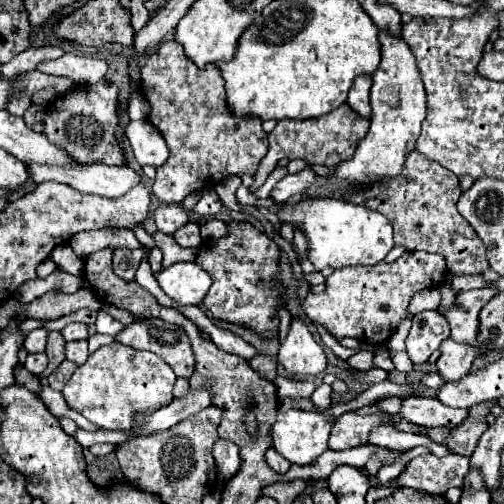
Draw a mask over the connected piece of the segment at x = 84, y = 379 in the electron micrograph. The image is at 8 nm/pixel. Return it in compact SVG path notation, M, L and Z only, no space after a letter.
M113 342L95 350L89 360L73 372L71 380L63 388L63 396L73 410L81 412L99 428L131 434L131 430L135 430L137 414L153 414L173 400L175 382L175 372L157 354Z

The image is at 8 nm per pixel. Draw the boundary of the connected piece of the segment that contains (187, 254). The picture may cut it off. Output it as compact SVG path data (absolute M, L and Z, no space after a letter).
M155 232L153 234L153 240L161 248L163 254L162 266L164 268L177 262L194 261L195 256L197 256L197 250L193 250L193 248L189 248L189 250L187 248L181 248L173 240L173 236L165 236L163 232Z

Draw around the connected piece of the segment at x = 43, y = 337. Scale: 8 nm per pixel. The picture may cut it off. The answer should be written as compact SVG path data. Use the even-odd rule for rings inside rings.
M39 328L39 330L33 330L25 336L25 342L23 346L27 348L27 352L43 352L45 350L45 342L47 342L47 332L45 328Z

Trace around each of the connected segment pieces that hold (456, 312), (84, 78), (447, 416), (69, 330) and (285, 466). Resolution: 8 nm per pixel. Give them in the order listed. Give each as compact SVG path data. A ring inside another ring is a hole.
M481 288L481 290L467 290L459 292L455 298L455 304L445 312L445 318L451 326L451 338L457 342L471 344L479 348L477 344L477 330L479 330L479 310L497 294L493 288Z
M65 54L59 60L47 60L37 66L39 72L45 74L57 74L57 76L67 76L75 80L77 84L95 84L99 82L107 70L109 64L99 58L91 56L77 56L77 54Z
M401 398L399 416L419 426L459 426L467 410L447 408L435 398Z
M69 324L61 330L63 338L69 342L69 340L87 340L87 326L85 324Z
M269 448L269 450L267 450L265 460L267 460L269 468L271 468L273 472L277 472L277 474L285 474L285 472L289 470L289 466L291 466L291 462L287 462L279 452L275 452L275 448Z

